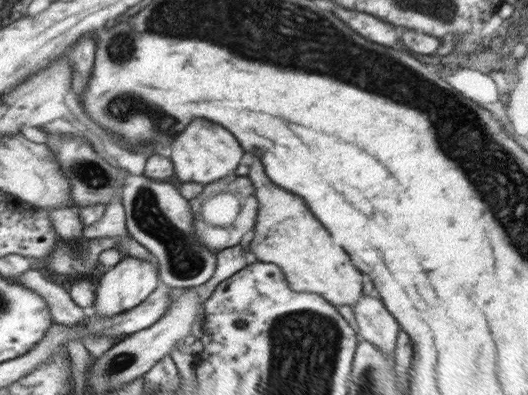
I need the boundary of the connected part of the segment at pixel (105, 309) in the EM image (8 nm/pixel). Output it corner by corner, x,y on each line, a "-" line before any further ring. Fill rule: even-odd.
124,257
116,265
112,266
96,286
96,301
94,301
93,312
98,317
114,317
128,309
140,306
144,300
158,287
159,267
152,265
150,261
135,257

